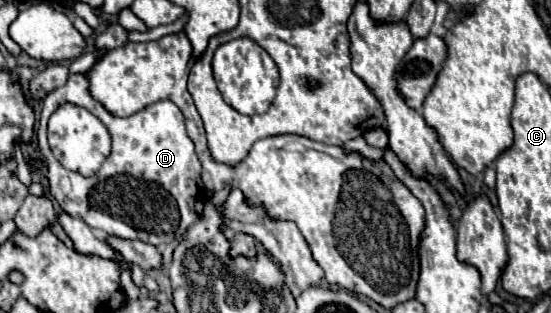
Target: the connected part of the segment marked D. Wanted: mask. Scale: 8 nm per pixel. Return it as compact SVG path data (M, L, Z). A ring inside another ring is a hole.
M77 73L77 75L69 77L67 85L47 93L47 97L43 99L43 113L41 113L39 129L37 129L37 143L39 143L39 149L41 149L47 169L49 169L49 187L51 187L53 197L59 201L59 205L69 215L81 217L89 227L103 229L105 233L115 235L115 237L141 239L151 245L161 245L161 243L177 241L197 221L197 217L203 211L205 195L203 195L203 183L201 183L201 163L195 155L193 141L185 133L183 115L181 115L179 107L169 99L157 101L157 103L137 111L131 117L115 117L97 99L93 99L93 95L89 91L89 75ZM65 103L73 103L73 105L89 109L95 117L99 117L103 121L103 125L107 127L107 131L113 139L113 149L111 149L109 159L91 177L83 177L83 175L77 175L75 171L65 169L49 149L47 121Z

